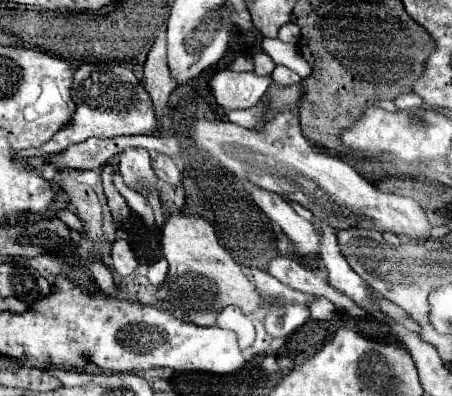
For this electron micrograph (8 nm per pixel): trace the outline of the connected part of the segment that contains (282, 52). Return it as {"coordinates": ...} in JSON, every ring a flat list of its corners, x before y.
{"coordinates":[[264,39,262,41,262,49,264,53,268,53,272,57,272,61,276,65,284,65,284,67,290,67,292,71,296,71,302,79,310,75,310,65,304,61,304,57,300,55,300,51,290,45,290,43,284,43,280,39]]}

